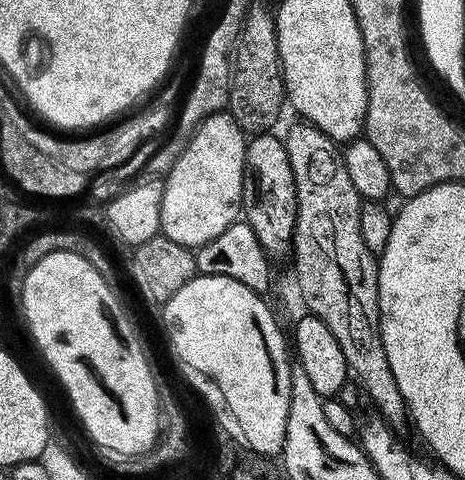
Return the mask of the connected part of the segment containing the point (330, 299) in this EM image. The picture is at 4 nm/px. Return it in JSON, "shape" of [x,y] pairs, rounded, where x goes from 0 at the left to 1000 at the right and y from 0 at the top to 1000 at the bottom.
{"shape":[[[652,271],[639,285],[628,285],[630,338],[634,342],[634,379],[643,388],[643,421],[647,423],[647,485],[639,492],[639,538],[647,592],[643,606],[654,619],[662,648],[684,658],[729,704],[729,721],[738,721],[738,738],[746,746],[766,798],[794,823],[794,838],[817,871],[830,879],[828,900],[847,925],[856,944],[884,933],[880,900],[897,900],[892,871],[884,871],[884,854],[875,854],[875,838],[867,838],[867,821],[858,821],[858,804],[849,796],[849,779],[841,779],[841,763],[832,763],[832,738],[824,729],[819,673],[815,671],[815,638],[811,635],[811,552],[815,533],[798,525],[778,490],[778,465],[772,463],[774,433],[781,419],[772,396],[763,396],[753,365],[746,363],[746,338],[735,310],[712,306],[697,285],[671,271]]]}

